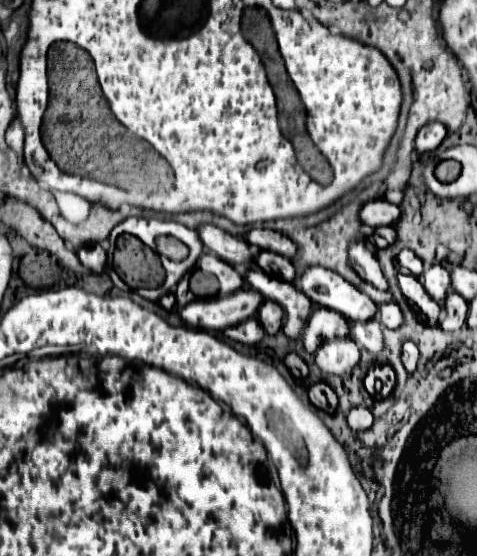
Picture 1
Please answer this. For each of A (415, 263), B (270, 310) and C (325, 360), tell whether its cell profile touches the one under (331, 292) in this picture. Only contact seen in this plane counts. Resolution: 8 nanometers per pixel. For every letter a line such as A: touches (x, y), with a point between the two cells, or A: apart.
A: apart
B: apart
C: apart

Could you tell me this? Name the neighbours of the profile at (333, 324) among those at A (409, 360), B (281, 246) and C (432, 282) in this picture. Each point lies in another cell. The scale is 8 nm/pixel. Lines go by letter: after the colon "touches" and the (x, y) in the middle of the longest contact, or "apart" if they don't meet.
A: apart
B: apart
C: apart

